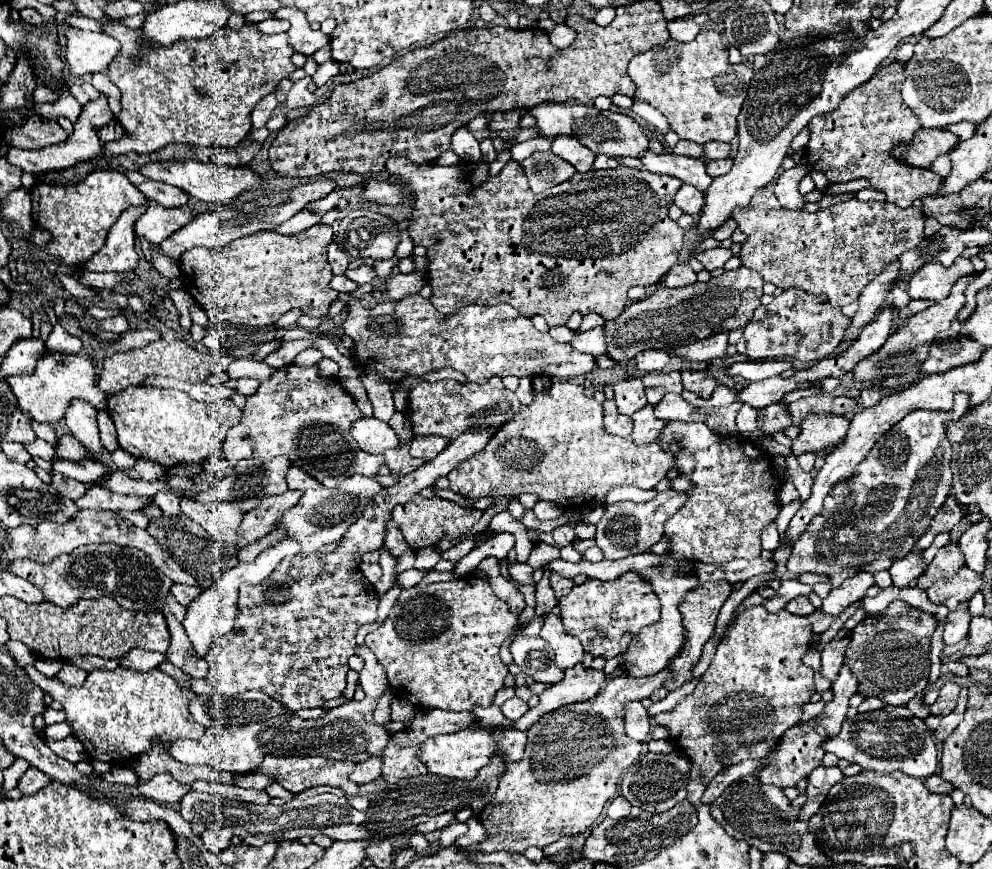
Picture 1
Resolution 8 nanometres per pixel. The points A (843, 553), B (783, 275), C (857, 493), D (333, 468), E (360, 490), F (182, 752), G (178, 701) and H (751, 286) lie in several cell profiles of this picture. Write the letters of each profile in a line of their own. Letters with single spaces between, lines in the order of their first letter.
A C
B
D
E
F
G
H

